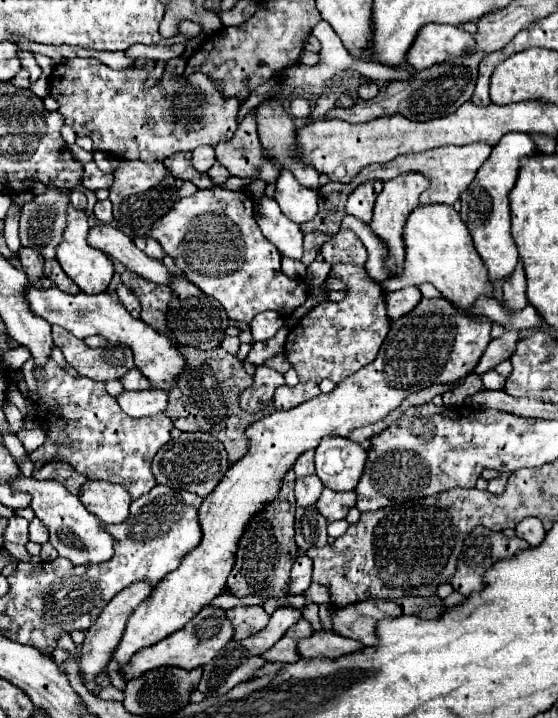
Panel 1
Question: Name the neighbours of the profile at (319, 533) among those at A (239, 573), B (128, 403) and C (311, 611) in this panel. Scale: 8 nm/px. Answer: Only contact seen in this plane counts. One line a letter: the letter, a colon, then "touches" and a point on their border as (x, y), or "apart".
A: touches (294, 528)
B: apart
C: apart

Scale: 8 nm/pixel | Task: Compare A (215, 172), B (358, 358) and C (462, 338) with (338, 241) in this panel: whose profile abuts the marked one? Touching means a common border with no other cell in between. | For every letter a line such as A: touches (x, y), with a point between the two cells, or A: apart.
A: apart
B: touches (347, 262)
C: apart

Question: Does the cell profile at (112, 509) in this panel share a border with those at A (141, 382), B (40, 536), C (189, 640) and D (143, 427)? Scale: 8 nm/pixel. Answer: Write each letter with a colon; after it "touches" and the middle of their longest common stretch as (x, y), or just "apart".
A: apart
B: apart
C: apart
D: touches (113, 483)

